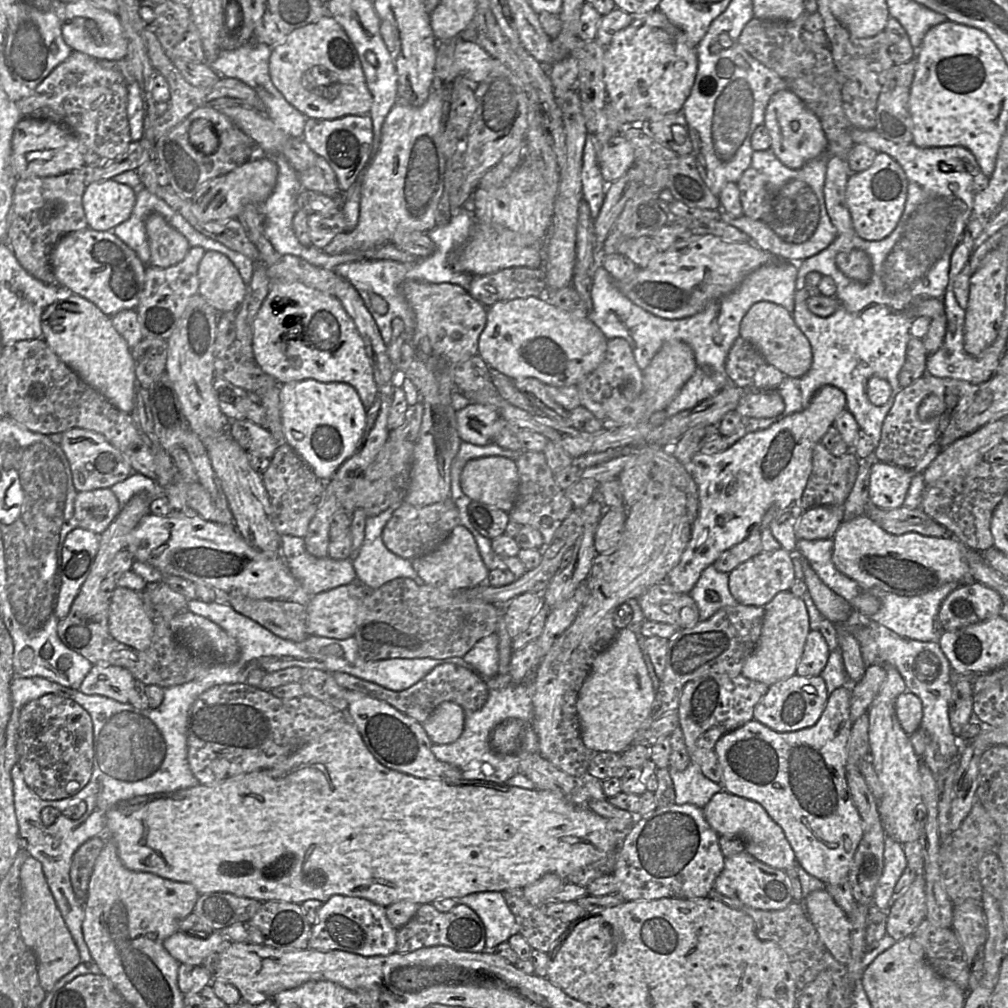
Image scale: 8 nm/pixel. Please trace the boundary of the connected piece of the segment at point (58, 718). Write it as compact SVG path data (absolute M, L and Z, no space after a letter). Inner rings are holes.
M46 694L25 704L19 716L16 749L18 762L28 787L43 800L74 796L89 782L93 771L93 724L89 713L73 700Z

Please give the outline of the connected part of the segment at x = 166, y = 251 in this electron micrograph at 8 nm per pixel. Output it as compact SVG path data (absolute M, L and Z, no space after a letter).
M158 213L146 218L146 232L150 245L147 266L170 267L184 259L191 247L188 240Z

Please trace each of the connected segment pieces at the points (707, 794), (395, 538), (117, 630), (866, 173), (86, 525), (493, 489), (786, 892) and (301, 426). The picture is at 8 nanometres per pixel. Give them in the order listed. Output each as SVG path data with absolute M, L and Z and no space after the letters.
M691 762L686 769L679 771L669 768L675 789L676 804L693 804L701 809L723 787L705 777L700 767Z
M451 497L423 507L402 502L385 525L382 540L396 555L413 560L436 550L458 525L460 525L459 511Z
M117 587L110 598L109 632L114 639L144 651L152 643L154 623L144 606L140 592Z
M877 152L873 164L866 170L849 175L846 185L846 203L857 236L878 241L896 228L907 199L908 180L901 166L889 155Z
M111 488L78 492L75 518L79 528L102 534L119 515L122 507Z
M503 456L471 459L461 471L460 483L471 500L509 512L517 497L517 466L513 459Z
M747 852L725 858L724 868L714 882L714 890L757 910L783 910L793 901L792 887L785 871L763 864Z
M292 381L281 385L280 405L285 443L327 482L356 451L366 426L367 410L357 391L344 382Z

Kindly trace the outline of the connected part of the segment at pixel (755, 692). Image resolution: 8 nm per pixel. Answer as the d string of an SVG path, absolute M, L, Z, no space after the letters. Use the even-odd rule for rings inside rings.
M713 673L688 682L682 691L677 714L688 752L690 749L713 749L724 734L753 719L754 708L769 686L743 675L731 677Z

